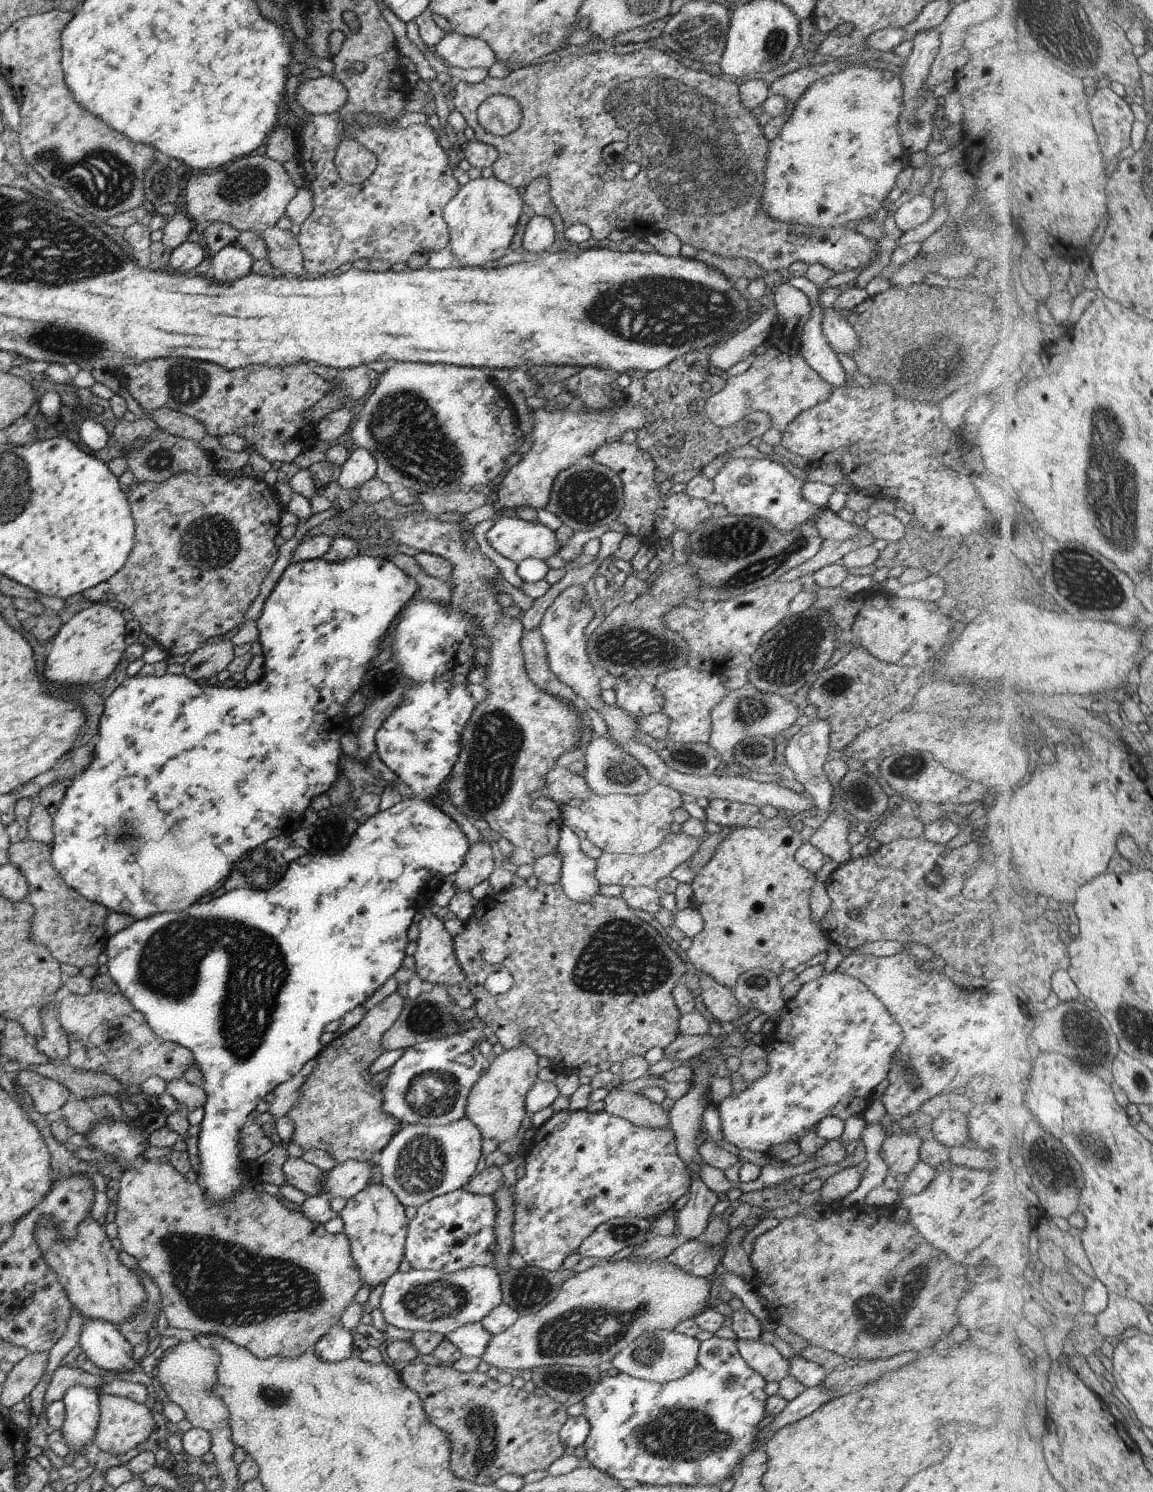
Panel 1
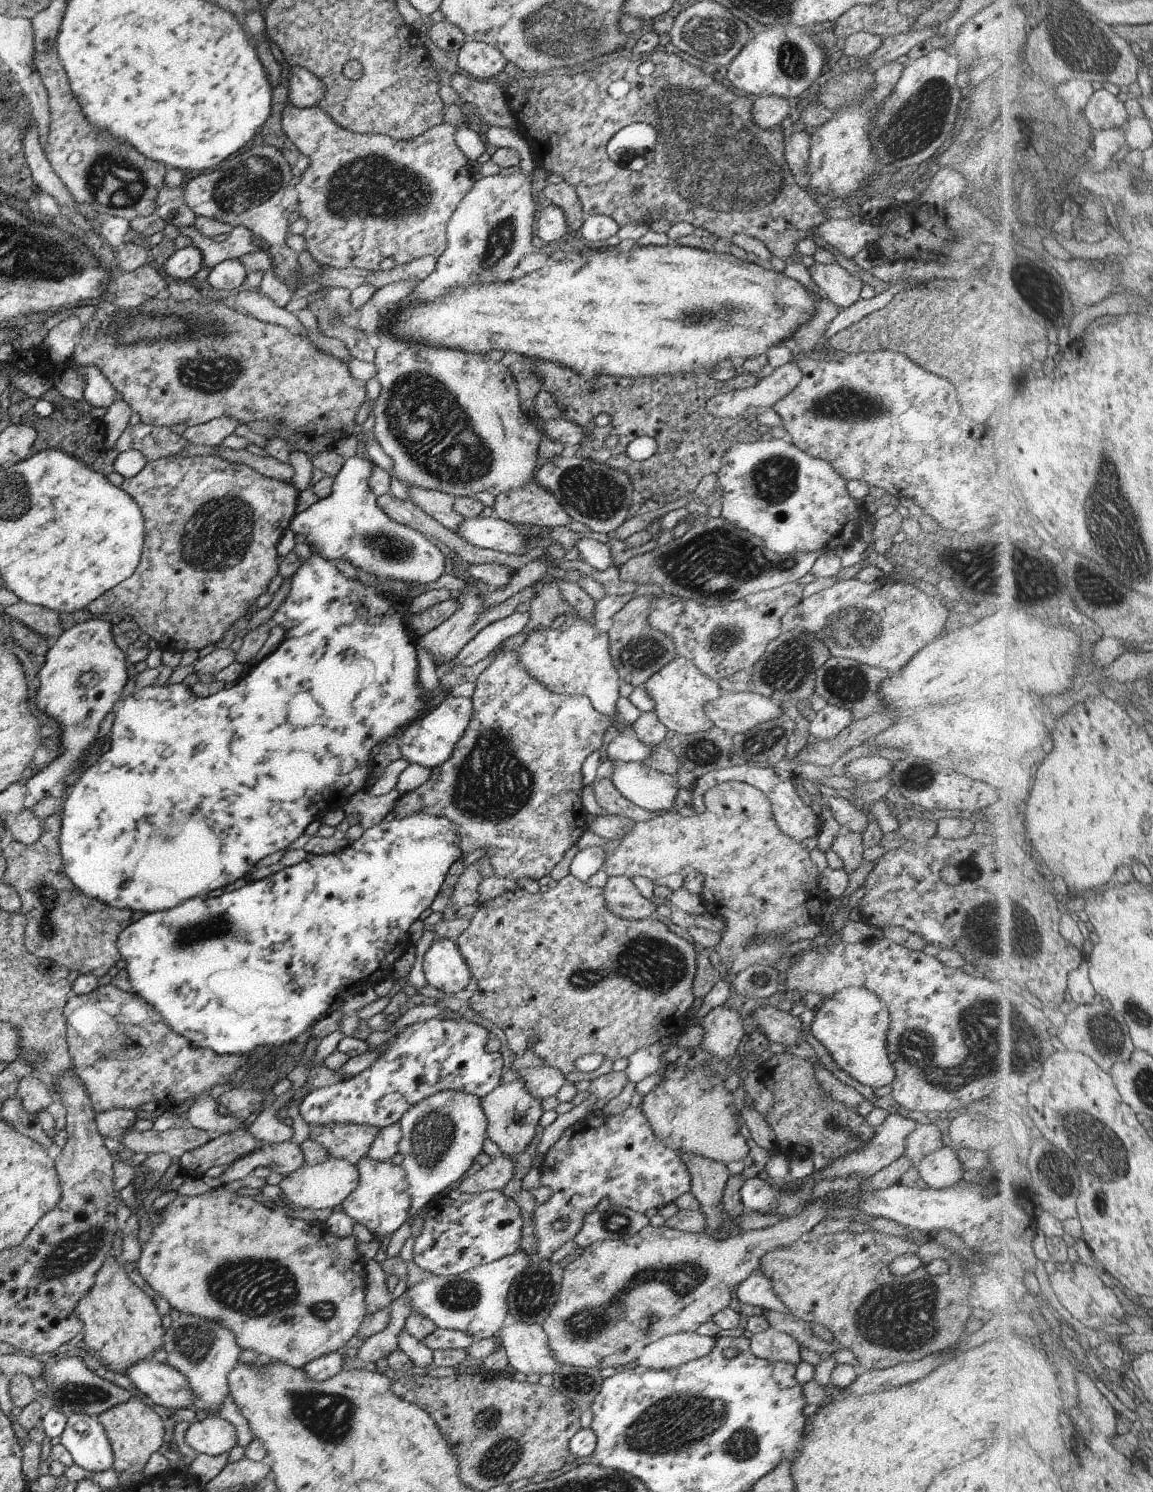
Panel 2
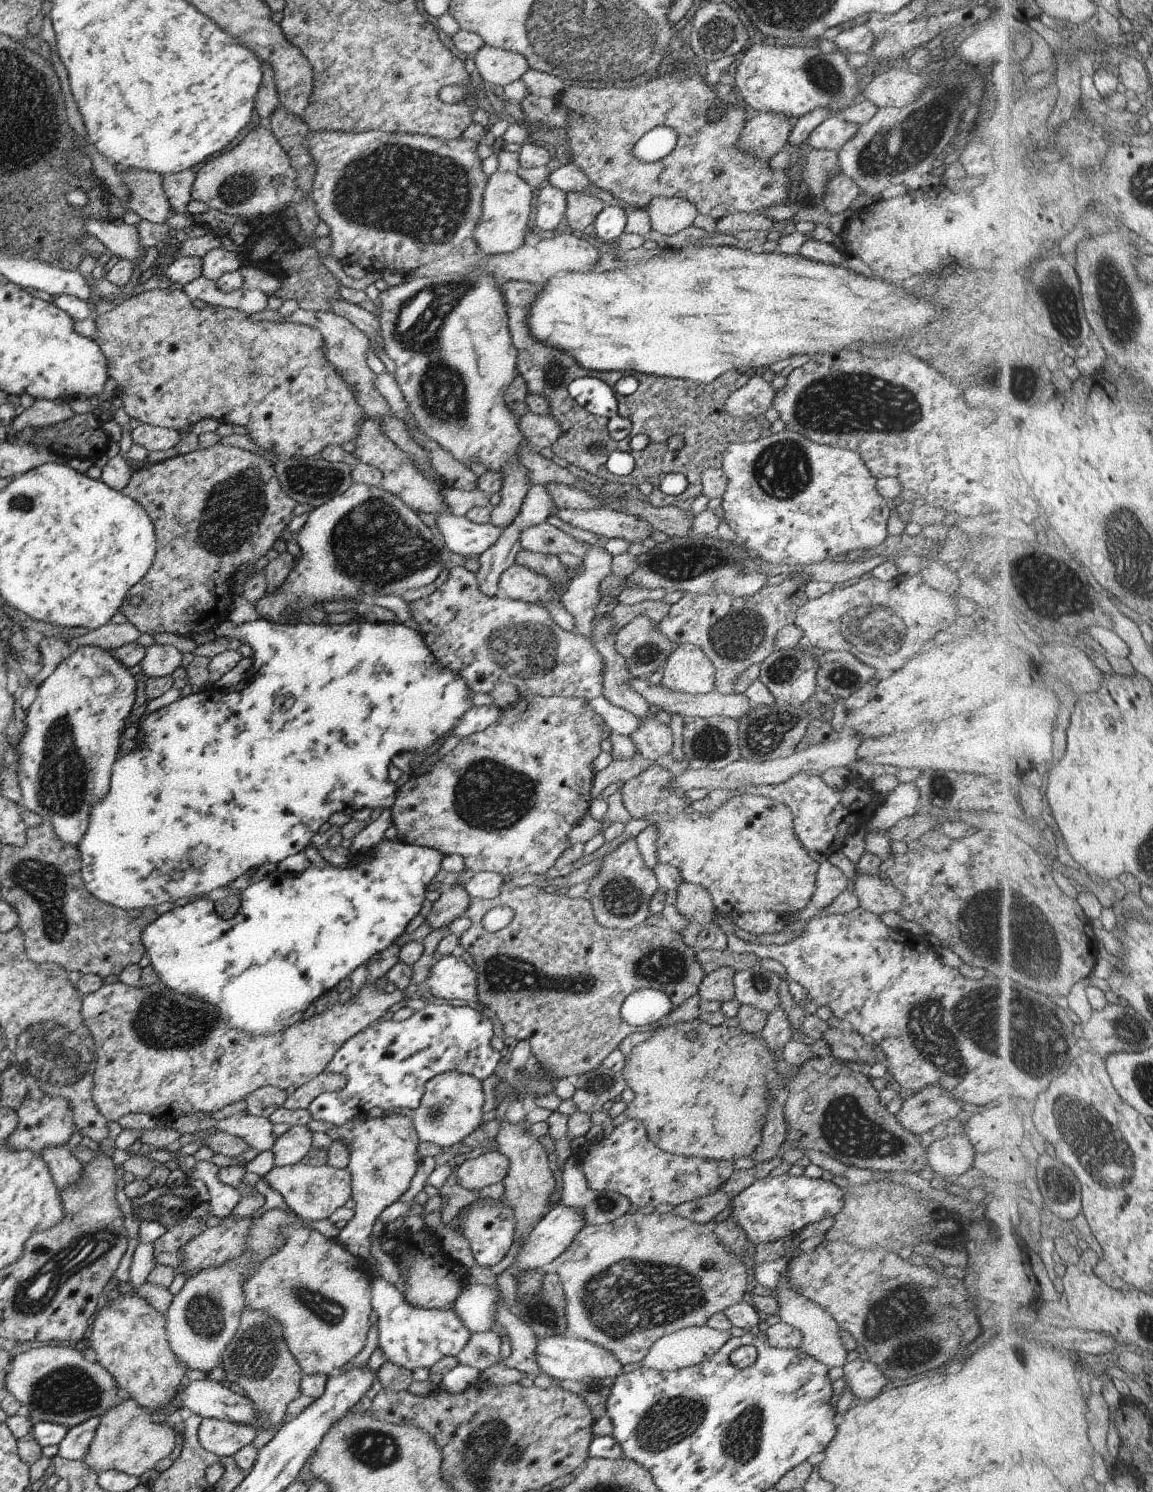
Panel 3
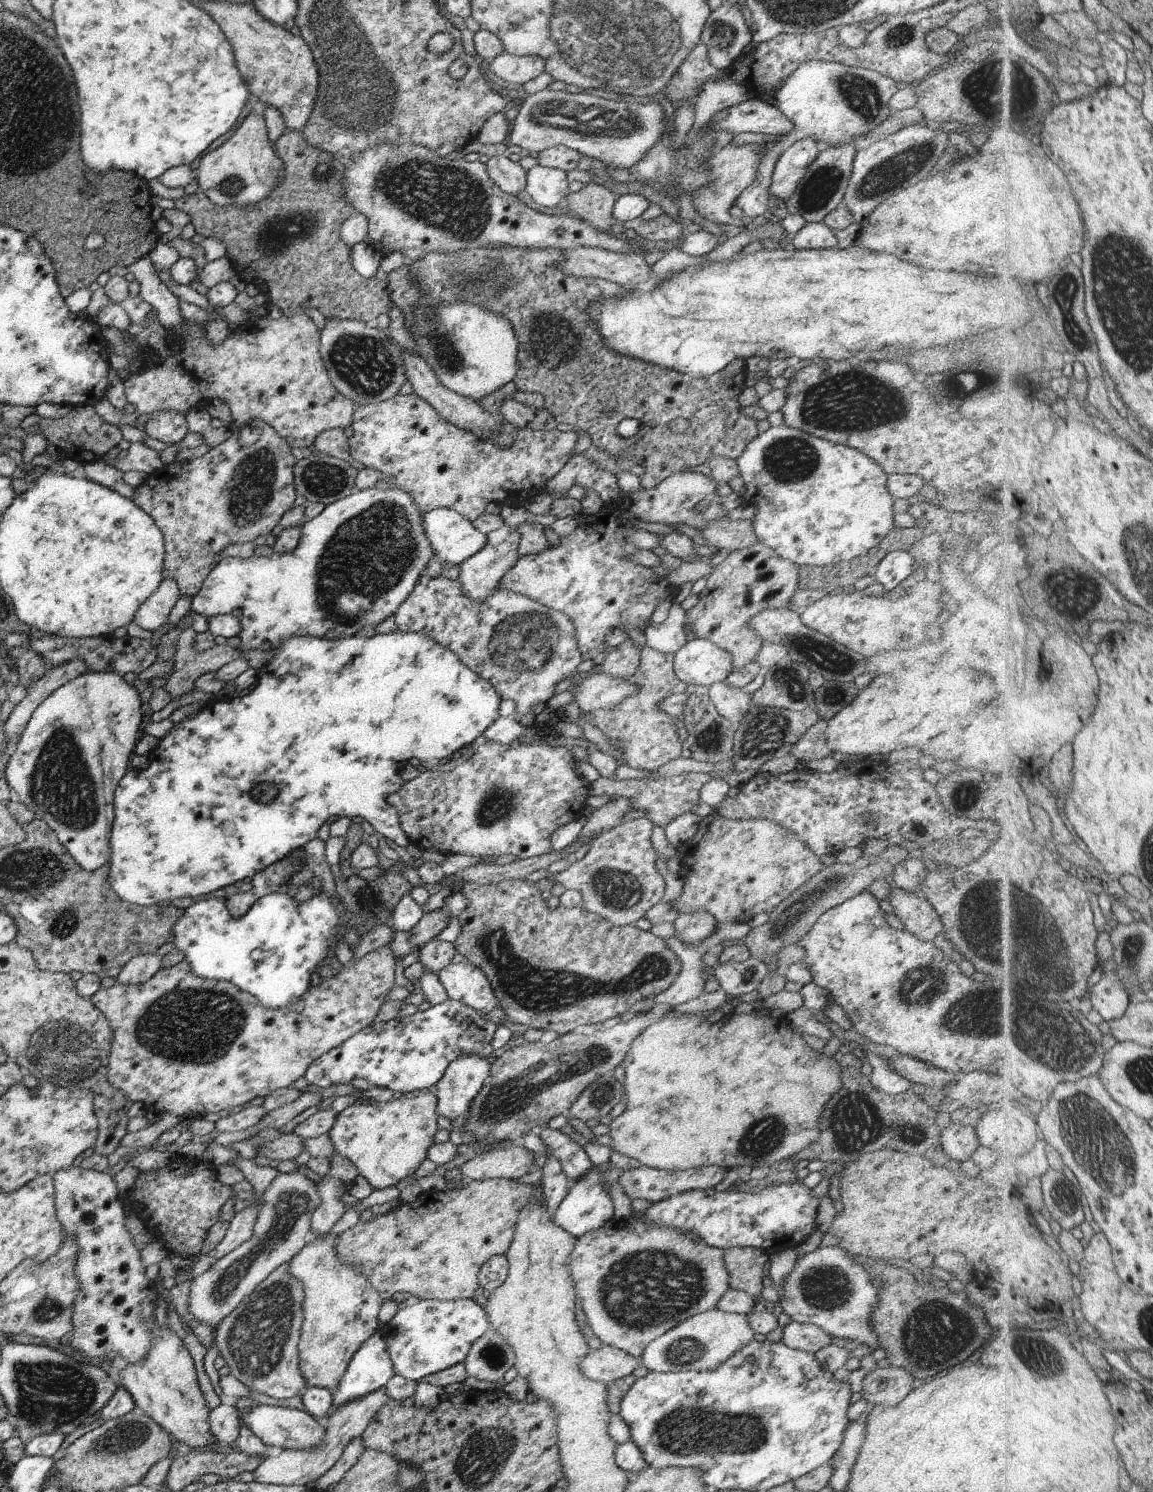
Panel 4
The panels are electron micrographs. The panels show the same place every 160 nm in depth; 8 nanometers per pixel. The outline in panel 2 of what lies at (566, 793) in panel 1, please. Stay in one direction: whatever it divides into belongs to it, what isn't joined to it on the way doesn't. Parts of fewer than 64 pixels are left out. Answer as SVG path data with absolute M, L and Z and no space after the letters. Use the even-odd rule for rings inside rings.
M595 778L593 782L595 784L595 802L604 808L609 815L618 815L620 817L626 817L633 822L641 822L664 813L659 812L659 814L655 814L655 812L649 812L649 810L633 804L633 802L627 800L618 792L612 780L609 778L599 780Z

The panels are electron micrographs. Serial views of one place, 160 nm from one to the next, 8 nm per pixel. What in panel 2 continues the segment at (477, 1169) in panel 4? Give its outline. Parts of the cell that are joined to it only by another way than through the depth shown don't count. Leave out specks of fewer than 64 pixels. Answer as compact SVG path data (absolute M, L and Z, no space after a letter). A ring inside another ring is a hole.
M499 1153L474 1174L471 1170L467 1170L467 1174L454 1187L463 1193L479 1194L485 1191L501 1191L503 1186L511 1180L513 1167L512 1160ZM373 1259L364 1261L365 1290L362 1290L362 1300L365 1300L365 1314L387 1307L392 1300L390 1292L385 1284L385 1273Z

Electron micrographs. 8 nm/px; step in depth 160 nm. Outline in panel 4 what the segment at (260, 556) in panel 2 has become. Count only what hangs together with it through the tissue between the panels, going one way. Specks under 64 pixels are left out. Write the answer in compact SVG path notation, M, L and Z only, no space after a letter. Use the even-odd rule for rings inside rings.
M258 424L261 437L250 446L237 443L238 429L225 441L209 449L194 460L171 463L151 473L142 485L135 487L133 502L150 516L161 531L164 544L162 578L176 580L180 596L195 594L205 576L215 566L213 558L223 547L233 542L249 542L259 534L272 532L286 510L293 506L296 492L293 484L293 467L297 453L291 450L270 424Z

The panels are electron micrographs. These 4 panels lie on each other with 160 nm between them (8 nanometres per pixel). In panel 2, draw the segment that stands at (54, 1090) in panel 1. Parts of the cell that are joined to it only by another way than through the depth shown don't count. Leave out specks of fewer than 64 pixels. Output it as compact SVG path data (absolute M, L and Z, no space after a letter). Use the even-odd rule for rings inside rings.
M21 1078L16 1085L16 1096L24 1110L29 1114L35 1114L41 1108L46 1108L57 1098L51 1085L43 1084L37 1078Z

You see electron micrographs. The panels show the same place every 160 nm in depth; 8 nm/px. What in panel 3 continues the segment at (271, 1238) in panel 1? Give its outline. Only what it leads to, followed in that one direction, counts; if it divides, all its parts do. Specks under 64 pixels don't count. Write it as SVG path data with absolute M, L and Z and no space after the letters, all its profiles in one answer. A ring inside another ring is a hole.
M228 1214L225 1218L221 1218L218 1225L205 1228L201 1234L187 1240L181 1246L181 1264L174 1267L174 1276L183 1273L186 1276L185 1280L187 1280L193 1274L201 1272L203 1268L219 1266L219 1264L227 1262L229 1258L237 1258L239 1254L243 1254L245 1252L245 1238L247 1238L251 1224L253 1224L252 1218L233 1218L231 1214ZM287 1226L273 1246L273 1252L247 1274L241 1284L241 1292L243 1308L255 1312L265 1310L267 1316L275 1318L281 1324L285 1346L304 1374L329 1376L365 1346L366 1332L370 1327L369 1314L372 1311L369 1304L369 1277L361 1258L345 1250L335 1237L325 1238L319 1232L302 1226Z

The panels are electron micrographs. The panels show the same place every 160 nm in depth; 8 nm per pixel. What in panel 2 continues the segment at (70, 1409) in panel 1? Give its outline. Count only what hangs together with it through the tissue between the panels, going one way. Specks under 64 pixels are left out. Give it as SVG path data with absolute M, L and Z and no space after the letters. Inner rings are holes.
M72 1414L66 1417L65 1428L60 1434L60 1443L70 1454L72 1461L87 1472L103 1472L112 1468L112 1452L104 1430L96 1417L84 1414Z

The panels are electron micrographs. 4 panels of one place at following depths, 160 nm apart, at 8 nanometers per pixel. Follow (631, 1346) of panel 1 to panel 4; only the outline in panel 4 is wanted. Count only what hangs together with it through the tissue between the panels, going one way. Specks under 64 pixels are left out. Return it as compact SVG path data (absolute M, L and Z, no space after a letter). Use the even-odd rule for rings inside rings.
M716 1308L689 1316L644 1348L642 1365L659 1373L715 1369L743 1345L753 1341L754 1332L750 1329L748 1316Z

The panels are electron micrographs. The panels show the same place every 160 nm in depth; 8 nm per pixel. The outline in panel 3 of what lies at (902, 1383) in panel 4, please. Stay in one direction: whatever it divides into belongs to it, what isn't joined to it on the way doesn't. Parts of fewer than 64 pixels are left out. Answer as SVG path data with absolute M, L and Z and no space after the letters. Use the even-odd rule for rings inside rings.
M866 1357L846 1362L842 1372L842 1378L856 1401L871 1400L881 1392L881 1388L894 1384L894 1381L885 1378L883 1371L871 1364Z

